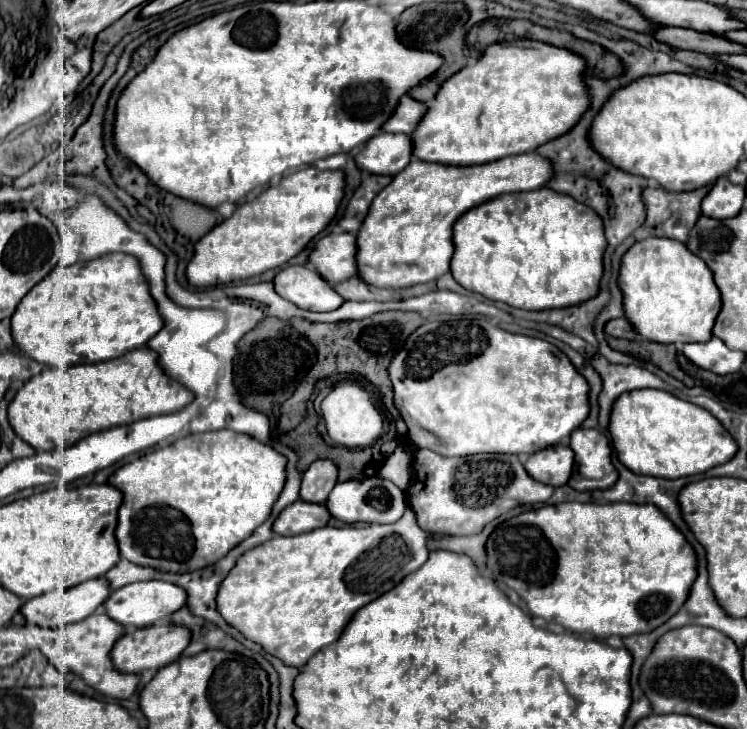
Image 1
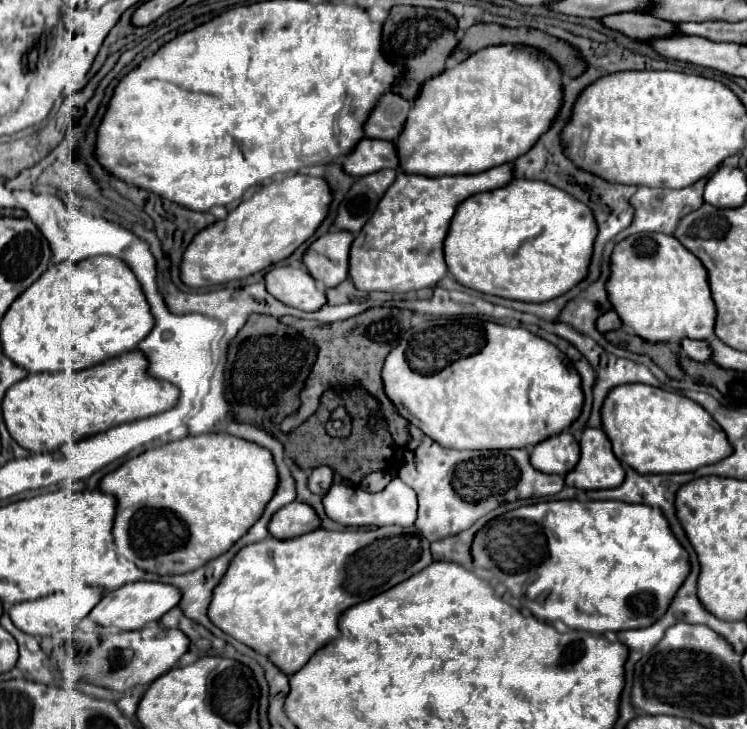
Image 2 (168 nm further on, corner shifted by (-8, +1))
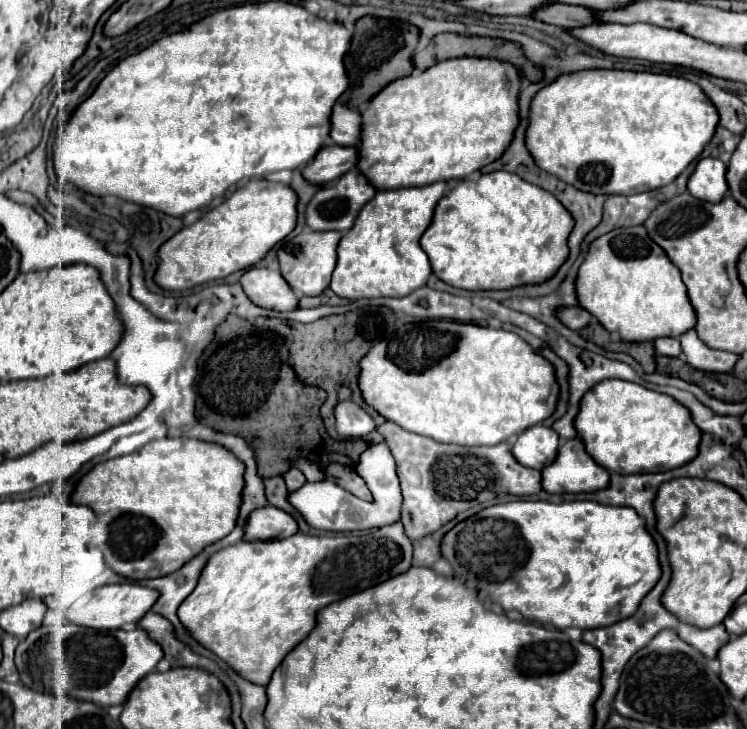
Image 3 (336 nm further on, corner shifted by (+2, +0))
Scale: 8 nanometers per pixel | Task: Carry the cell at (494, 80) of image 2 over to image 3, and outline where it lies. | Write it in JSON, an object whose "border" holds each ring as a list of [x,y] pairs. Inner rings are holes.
{"border":[[[447,59],[425,69],[417,77],[409,75],[395,79],[383,87],[383,91],[379,91],[363,111],[357,167],[365,177],[369,177],[369,183],[377,191],[463,179],[499,159],[509,147],[517,127],[517,93],[519,83],[513,81],[511,63],[495,59]]]}

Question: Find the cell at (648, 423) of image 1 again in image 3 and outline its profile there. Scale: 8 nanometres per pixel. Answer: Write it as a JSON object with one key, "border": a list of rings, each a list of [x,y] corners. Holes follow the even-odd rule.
{"border":[[[605,379],[583,395],[575,429],[585,441],[589,455],[599,465],[605,465],[605,469],[621,475],[681,467],[699,453],[701,443],[701,433],[681,403],[669,395],[621,379]]]}

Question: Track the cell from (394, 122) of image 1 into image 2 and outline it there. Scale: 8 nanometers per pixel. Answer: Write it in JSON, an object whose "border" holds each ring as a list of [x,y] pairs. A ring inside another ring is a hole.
{"border":[[[387,92],[365,124],[367,138],[397,140],[399,134],[403,132],[409,110],[411,110],[411,102],[407,102],[399,94]]]}

